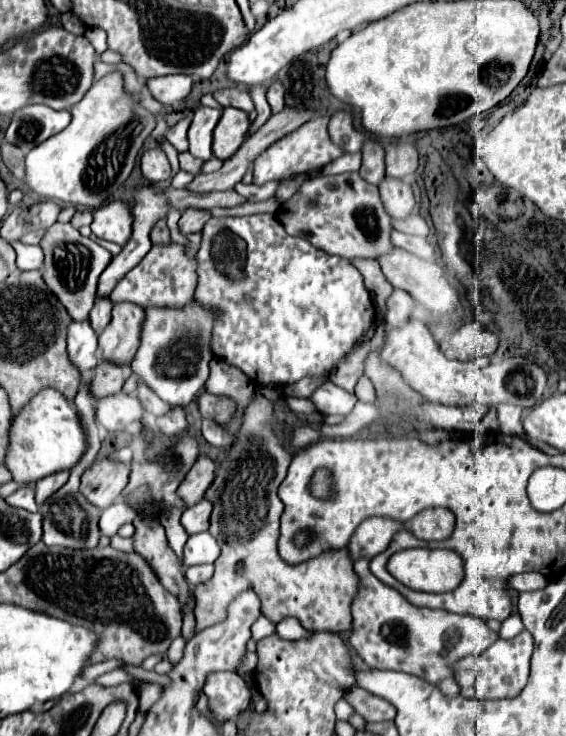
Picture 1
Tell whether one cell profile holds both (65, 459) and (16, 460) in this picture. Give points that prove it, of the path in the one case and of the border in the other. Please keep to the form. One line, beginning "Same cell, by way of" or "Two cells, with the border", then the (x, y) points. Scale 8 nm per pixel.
Same cell, by way of (21, 457)

